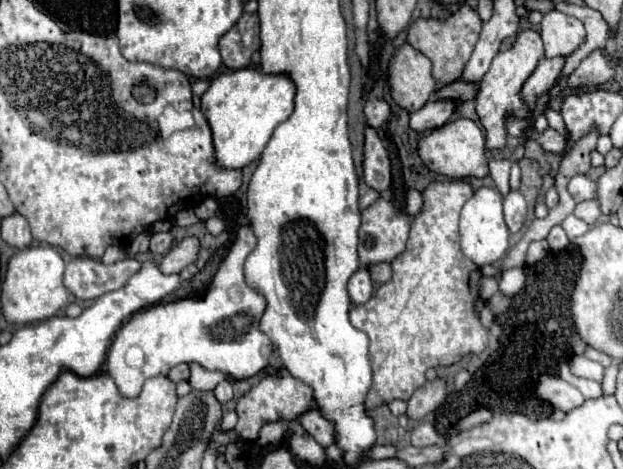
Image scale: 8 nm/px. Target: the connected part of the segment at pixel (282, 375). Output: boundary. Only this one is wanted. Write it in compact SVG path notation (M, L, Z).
M281 366L275 374L263 378L257 386L253 386L249 392L245 392L239 402L237 402L237 414L239 422L235 426L237 438L241 442L255 442L259 438L259 430L267 422L277 422L277 420L299 420L307 410L317 408L317 402L313 398L311 386L305 382L293 378L285 366Z

